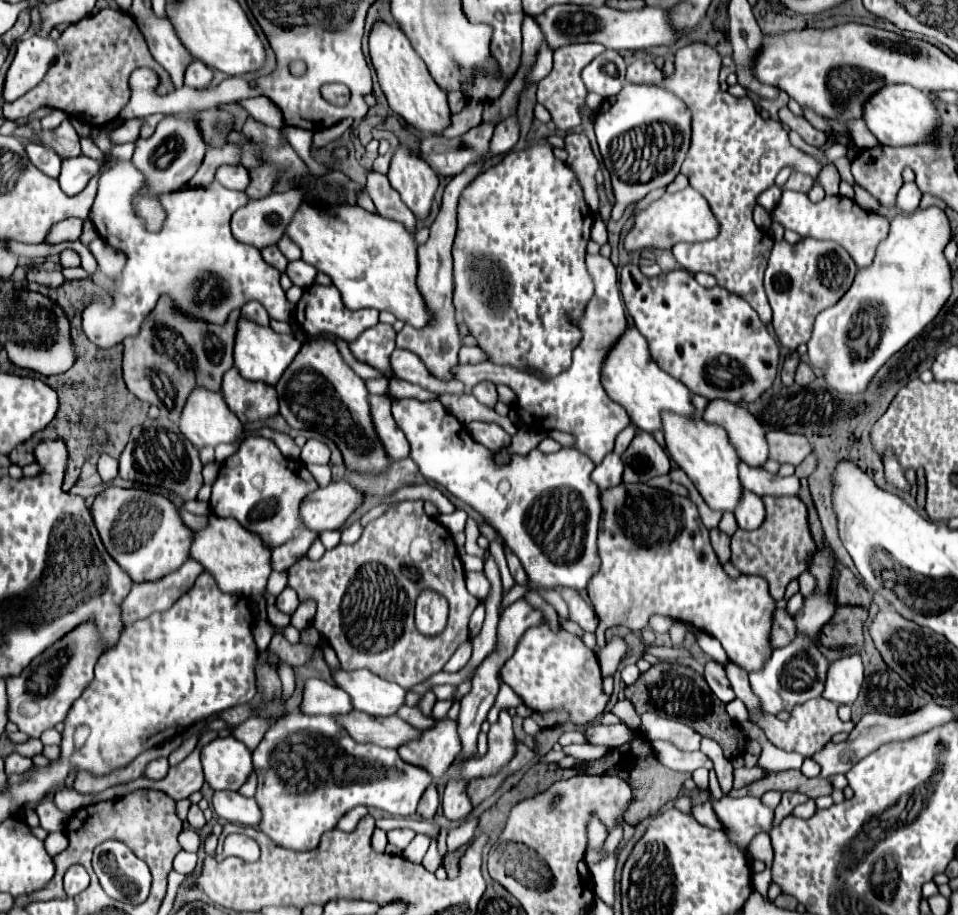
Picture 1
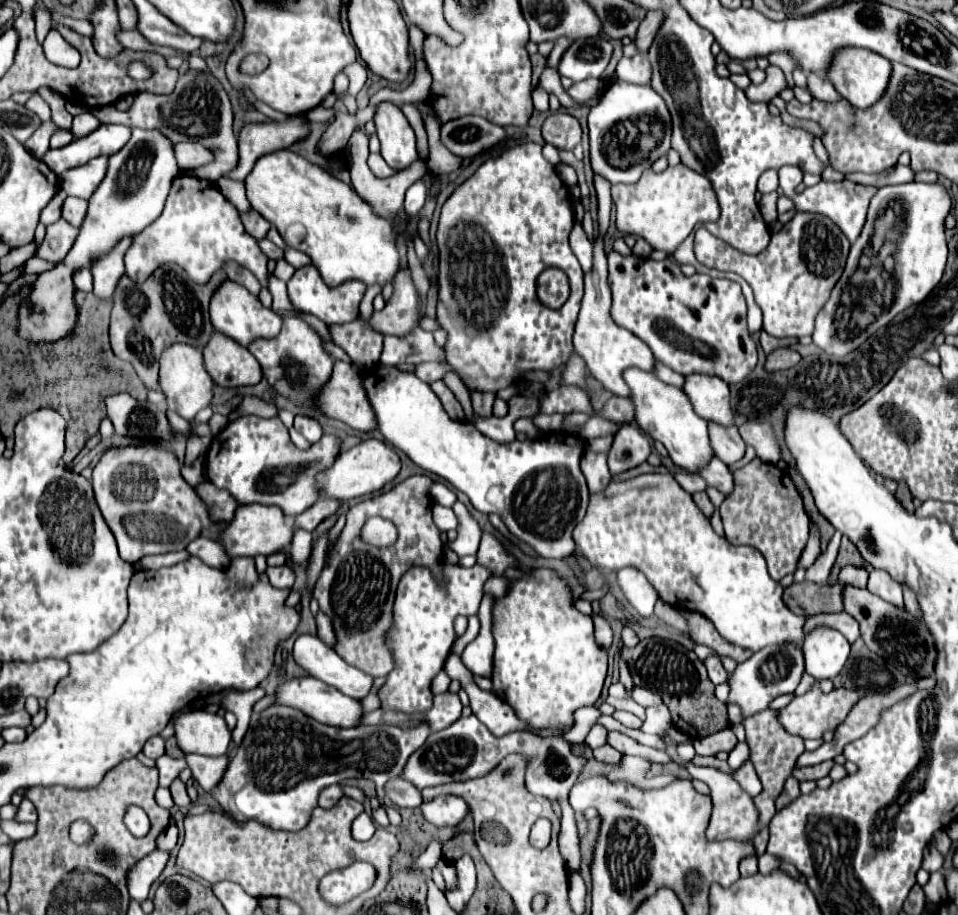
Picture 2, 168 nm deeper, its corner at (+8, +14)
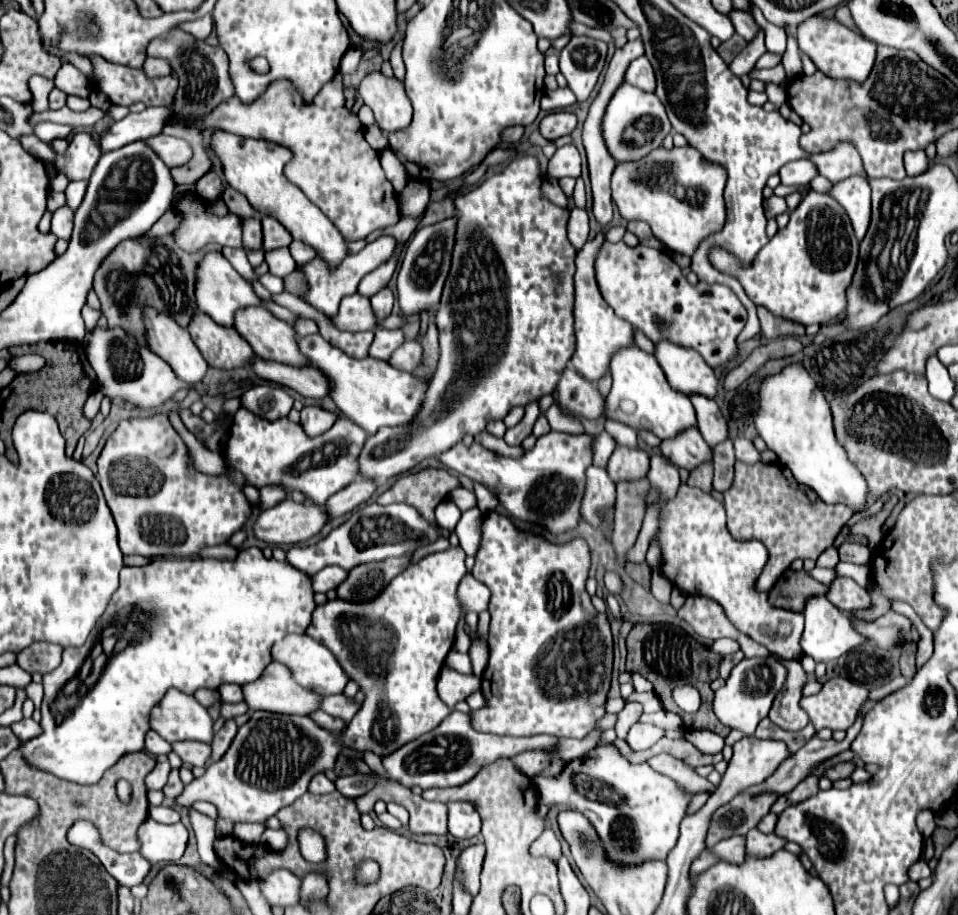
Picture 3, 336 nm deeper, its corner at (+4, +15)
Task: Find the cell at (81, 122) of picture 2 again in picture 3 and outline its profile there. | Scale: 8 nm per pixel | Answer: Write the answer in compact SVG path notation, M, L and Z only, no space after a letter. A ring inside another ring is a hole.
M39 122L35 126L35 136L43 142L53 142L57 138L67 138L73 132L73 126L57 124L57 122Z

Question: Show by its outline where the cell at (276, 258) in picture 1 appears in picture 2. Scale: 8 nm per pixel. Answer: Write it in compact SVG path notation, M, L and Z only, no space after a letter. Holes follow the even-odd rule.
M249 209L249 213L241 213L241 221L245 225L245 231L255 239L263 239L269 231L269 221L265 221L265 217L261 217L255 209Z

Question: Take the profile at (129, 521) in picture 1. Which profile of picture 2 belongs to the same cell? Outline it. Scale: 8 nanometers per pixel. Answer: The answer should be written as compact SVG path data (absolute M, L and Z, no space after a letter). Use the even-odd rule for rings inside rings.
M161 441L107 449L93 469L91 483L99 509L117 539L119 555L129 563L145 555L183 551L205 529L217 525L195 487L181 477L179 459Z

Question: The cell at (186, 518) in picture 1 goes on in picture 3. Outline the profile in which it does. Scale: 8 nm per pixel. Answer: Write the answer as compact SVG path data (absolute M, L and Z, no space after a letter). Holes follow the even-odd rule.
M261 488L259 490L259 508L271 508L273 504L279 504L281 500L285 500L285 496L281 496L281 492L277 492L277 488Z

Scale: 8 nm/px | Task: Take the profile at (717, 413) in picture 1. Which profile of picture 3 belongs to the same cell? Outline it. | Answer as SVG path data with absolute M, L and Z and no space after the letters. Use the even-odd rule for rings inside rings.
M659 342L655 346L655 358L663 368L669 384L677 392L685 396L701 394L711 400L717 396L719 380L713 368L707 366L707 362L697 352L675 344Z

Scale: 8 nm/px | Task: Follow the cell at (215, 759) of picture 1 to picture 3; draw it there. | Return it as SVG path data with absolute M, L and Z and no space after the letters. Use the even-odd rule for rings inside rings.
M175 690L169 692L169 696L165 696L165 700L161 700L161 704L153 710L151 728L171 744L181 742L181 740L195 740L195 742L211 744L215 736L213 718L209 716L207 708L203 708L193 696L185 696L183 692L175 692Z

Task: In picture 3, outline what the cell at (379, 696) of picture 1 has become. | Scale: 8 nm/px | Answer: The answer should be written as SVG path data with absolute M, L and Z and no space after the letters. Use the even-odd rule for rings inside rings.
M307 634L301 636L287 636L285 640L281 640L281 644L277 644L277 648L273 648L273 660L283 662L285 666L291 668L293 678L303 686L309 688L313 692L321 692L321 694L343 694L349 676L345 674L345 670L341 668L341 664L337 662L337 658L317 640L313 640Z

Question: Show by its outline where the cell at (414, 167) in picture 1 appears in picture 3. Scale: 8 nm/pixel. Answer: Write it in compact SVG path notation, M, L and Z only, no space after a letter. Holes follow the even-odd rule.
M373 72L361 82L359 94L373 110L377 126L385 134L405 130L411 124L411 102L397 78L385 78L383 74Z

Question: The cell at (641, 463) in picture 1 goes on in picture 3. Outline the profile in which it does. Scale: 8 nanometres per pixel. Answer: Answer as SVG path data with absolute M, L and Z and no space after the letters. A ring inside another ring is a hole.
M617 446L607 464L607 472L615 482L643 478L647 470L649 470L649 454L641 446L639 448Z

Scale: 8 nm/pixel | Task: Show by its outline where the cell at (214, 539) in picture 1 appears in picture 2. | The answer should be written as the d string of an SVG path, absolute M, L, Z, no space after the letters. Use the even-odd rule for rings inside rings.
M241 505L229 523L229 527L221 533L221 543L229 557L255 557L255 555L273 555L291 545L293 525L291 519L281 513L281 509L273 505Z

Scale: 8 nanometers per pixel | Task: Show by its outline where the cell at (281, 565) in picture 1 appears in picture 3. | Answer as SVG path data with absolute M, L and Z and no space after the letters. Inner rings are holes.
M357 478L357 480L353 480L349 486L345 486L341 492L333 494L333 496L327 500L327 504L323 506L323 510L325 510L325 514L327 514L329 518L343 516L343 514L351 512L353 508L357 508L359 504L367 502L367 500L373 496L375 488L377 488L375 482L371 482L371 480L359 480L359 478Z

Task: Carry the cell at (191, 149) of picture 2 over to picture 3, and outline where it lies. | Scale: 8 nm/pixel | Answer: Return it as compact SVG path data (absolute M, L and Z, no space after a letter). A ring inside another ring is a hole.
M157 134L157 136L151 136L147 140L147 144L165 160L165 164L169 168L183 166L193 158L193 148L189 146L189 142L185 144L185 140L181 140L181 138Z

